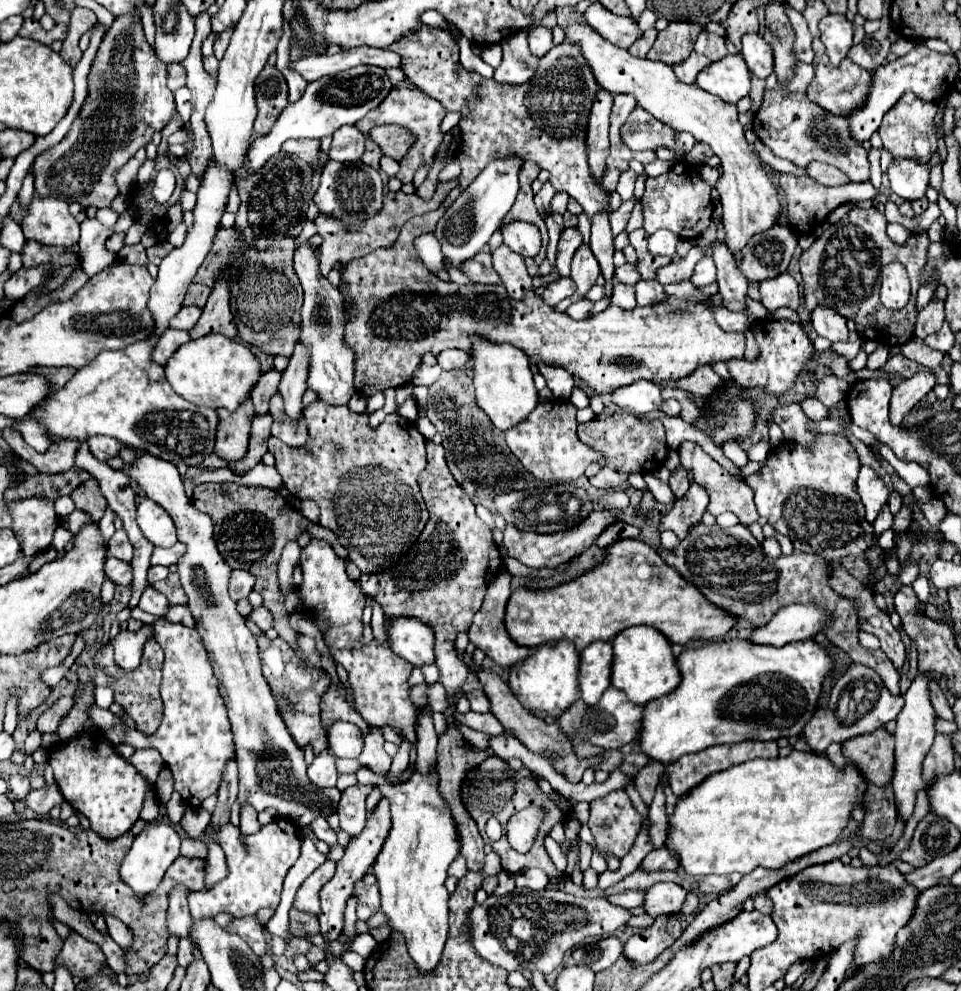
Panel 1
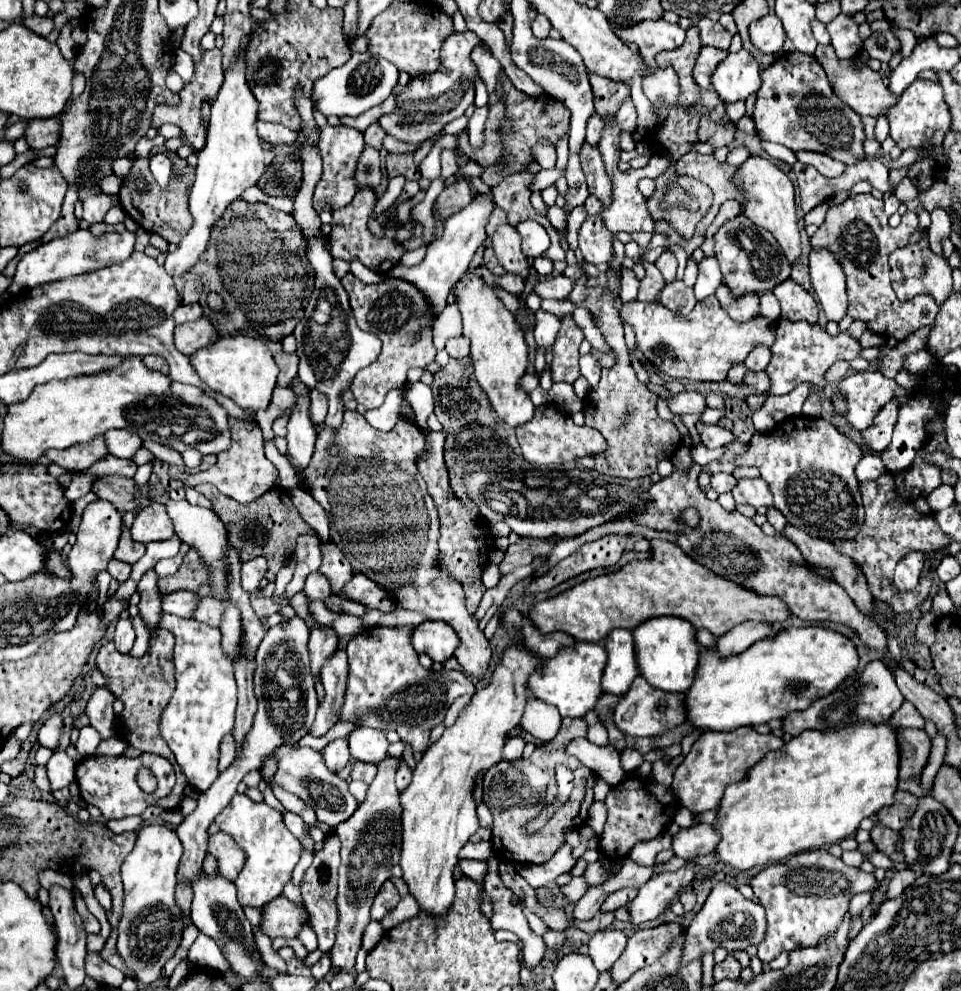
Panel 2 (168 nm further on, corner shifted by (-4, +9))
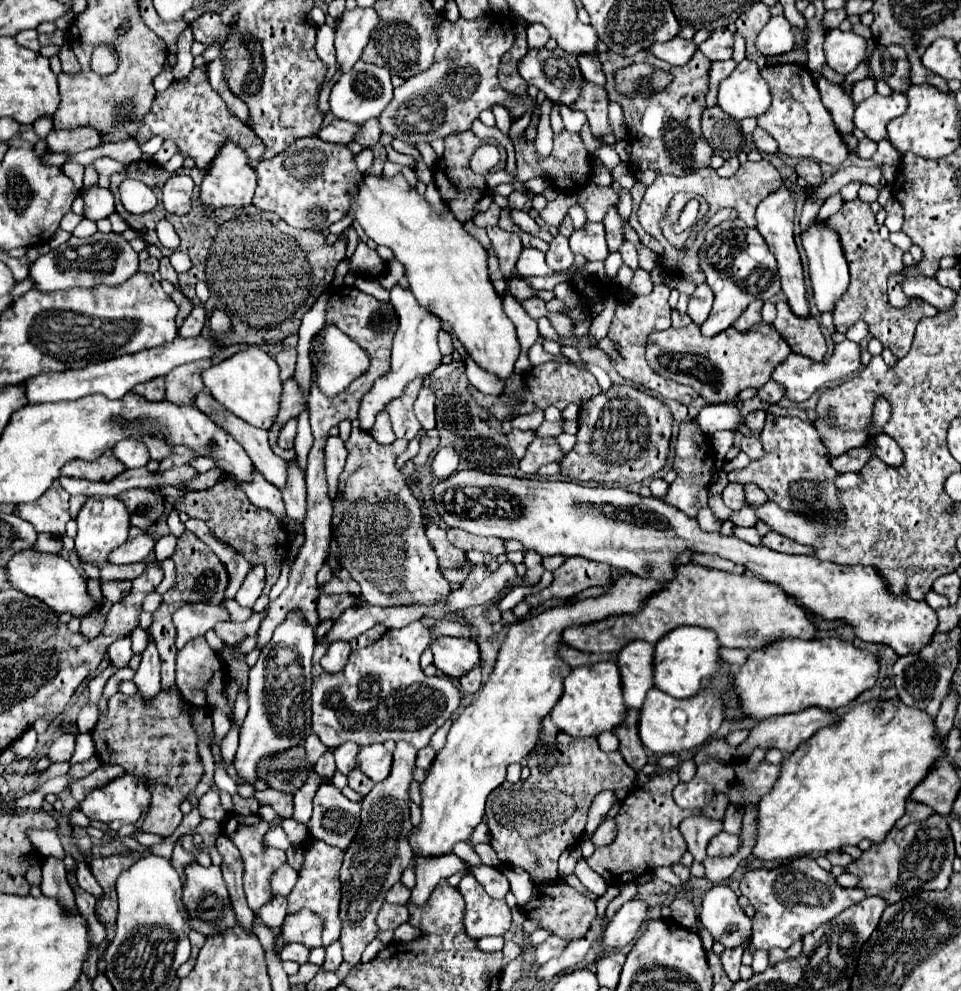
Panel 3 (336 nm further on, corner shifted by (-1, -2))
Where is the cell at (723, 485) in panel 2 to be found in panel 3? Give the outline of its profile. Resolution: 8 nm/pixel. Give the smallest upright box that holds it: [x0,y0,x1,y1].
[723,484,745,510]

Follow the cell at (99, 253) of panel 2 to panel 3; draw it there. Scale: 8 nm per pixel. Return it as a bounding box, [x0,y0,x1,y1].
[29,232,139,292]

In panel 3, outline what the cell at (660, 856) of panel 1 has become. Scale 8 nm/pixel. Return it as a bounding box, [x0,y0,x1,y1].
[707,832,739,856]

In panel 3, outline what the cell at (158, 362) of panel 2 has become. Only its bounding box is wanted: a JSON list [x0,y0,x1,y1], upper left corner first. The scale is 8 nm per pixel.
[132,378,165,400]

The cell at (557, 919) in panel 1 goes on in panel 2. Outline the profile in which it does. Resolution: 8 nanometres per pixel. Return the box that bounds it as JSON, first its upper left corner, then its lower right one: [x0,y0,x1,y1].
[544,929,564,949]

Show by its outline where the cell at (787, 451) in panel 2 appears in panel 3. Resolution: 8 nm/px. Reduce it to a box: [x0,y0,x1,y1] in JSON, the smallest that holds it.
[729,416,845,526]

